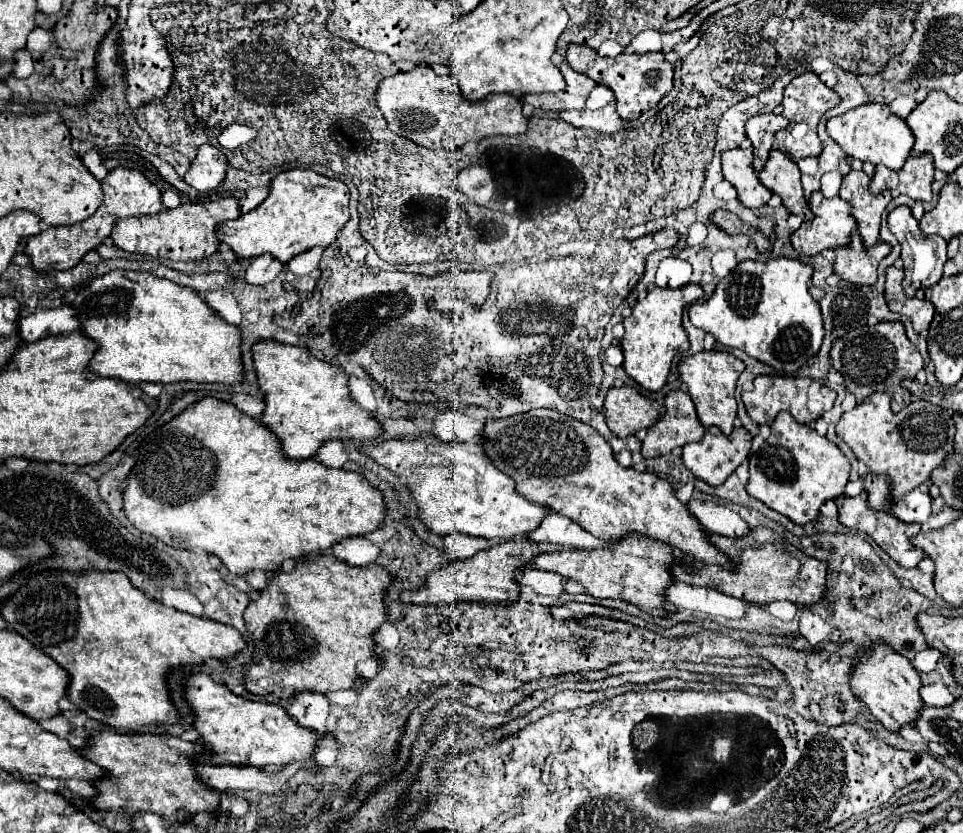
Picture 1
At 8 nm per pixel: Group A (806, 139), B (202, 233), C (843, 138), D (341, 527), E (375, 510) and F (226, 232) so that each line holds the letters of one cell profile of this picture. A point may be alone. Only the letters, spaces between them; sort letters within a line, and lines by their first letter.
A
B
C
D E
F

